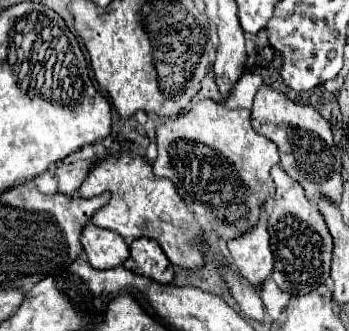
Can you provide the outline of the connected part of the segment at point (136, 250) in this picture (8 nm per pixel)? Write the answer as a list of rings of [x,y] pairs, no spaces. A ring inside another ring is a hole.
[[[136,239],[130,243],[130,257],[124,261],[124,267],[150,277],[158,283],[172,283],[174,271],[160,245],[154,239]]]

